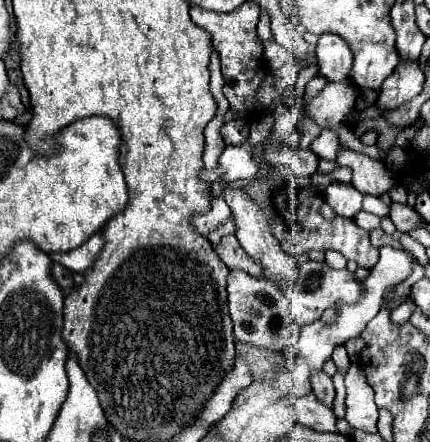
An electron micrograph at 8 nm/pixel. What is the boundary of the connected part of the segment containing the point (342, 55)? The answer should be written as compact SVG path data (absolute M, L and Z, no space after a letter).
M335 34L319 36L315 46L315 56L319 64L319 72L331 82L343 82L349 78L349 70L353 64L353 54L343 38Z

